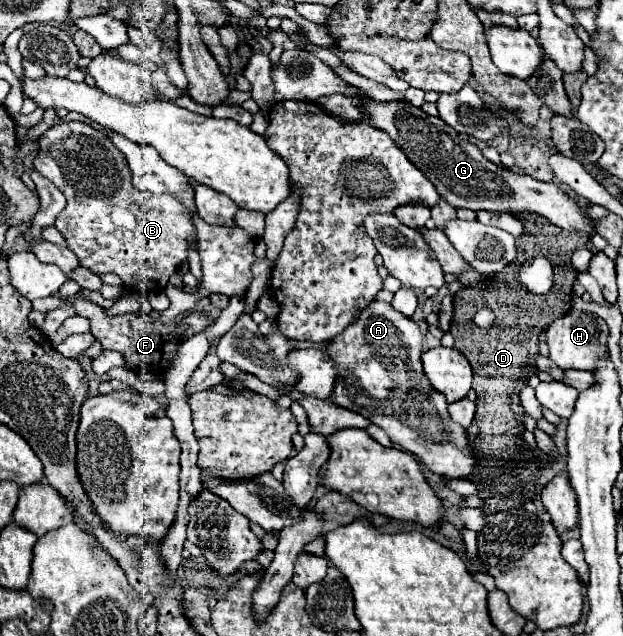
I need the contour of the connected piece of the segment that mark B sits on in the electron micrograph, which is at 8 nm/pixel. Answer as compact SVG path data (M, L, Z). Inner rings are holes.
M62 122L52 126L40 136L38 156L34 158L34 168L46 176L58 190L66 196L66 208L56 218L56 228L64 236L68 250L72 250L80 266L102 276L114 272L124 280L130 292L160 292L166 288L168 278L178 270L180 262L186 260L188 248L196 244L196 232L192 226L192 216L180 202L168 196L152 196L148 192L136 190L132 186L132 172L124 154L112 144L112 140L86 122Z

